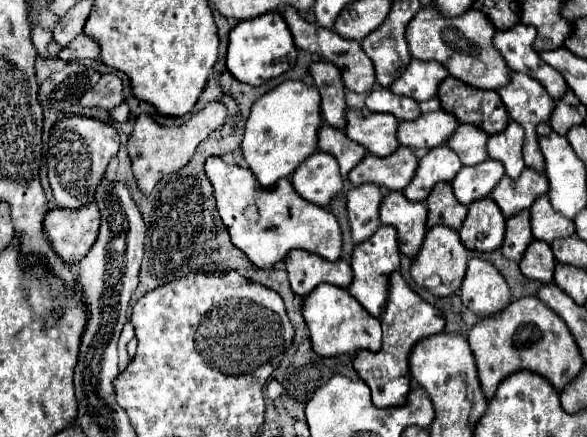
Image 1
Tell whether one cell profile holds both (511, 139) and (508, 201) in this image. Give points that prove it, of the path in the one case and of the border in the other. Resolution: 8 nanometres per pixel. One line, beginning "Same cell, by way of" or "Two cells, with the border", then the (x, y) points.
Two cells, with the border (505, 175), (508, 175), (510, 178), (512, 178), (512, 180), (517, 180), (521, 176), (521, 173), (525, 170), (525, 167)

